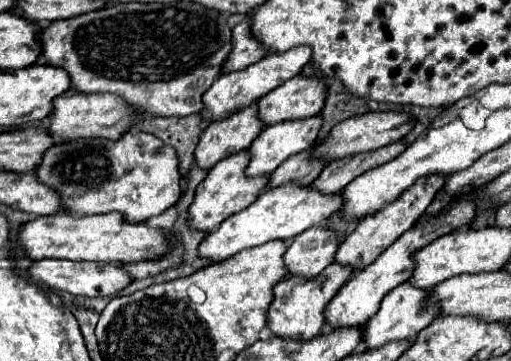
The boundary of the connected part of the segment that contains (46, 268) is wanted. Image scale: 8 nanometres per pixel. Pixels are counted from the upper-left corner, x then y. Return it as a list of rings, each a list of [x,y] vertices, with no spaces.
[[[41,259],[33,261],[31,267],[27,269],[27,277],[47,289],[57,289],[57,291],[67,291],[71,295],[87,295],[87,297],[105,297],[105,295],[115,295],[123,287],[129,285],[131,277],[117,265],[107,265],[107,263],[89,263],[89,261],[69,261],[69,259]]]

